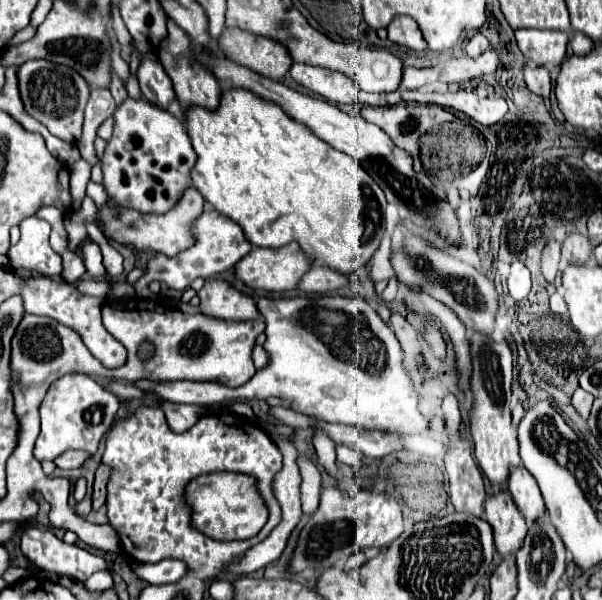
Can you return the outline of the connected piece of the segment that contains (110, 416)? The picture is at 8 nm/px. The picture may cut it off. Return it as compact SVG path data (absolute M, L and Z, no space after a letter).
M69 373L57 379L49 387L41 403L41 409L39 409L41 411L41 433L37 437L37 459L53 461L57 455L69 449L79 449L79 451L89 453L89 457L93 457L95 451L99 449L103 435L111 427L117 409L119 409L119 399L113 393L105 391L89 375Z

